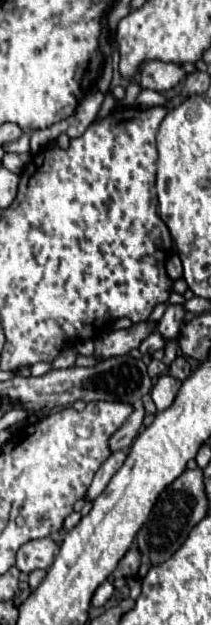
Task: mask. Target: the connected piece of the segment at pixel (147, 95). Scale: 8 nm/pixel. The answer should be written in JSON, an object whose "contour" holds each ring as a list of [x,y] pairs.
{"contour":[[[143,90],[137,98],[137,104],[139,106],[145,106],[145,108],[151,108],[151,106],[165,106],[165,96],[155,92],[155,90]]]}

